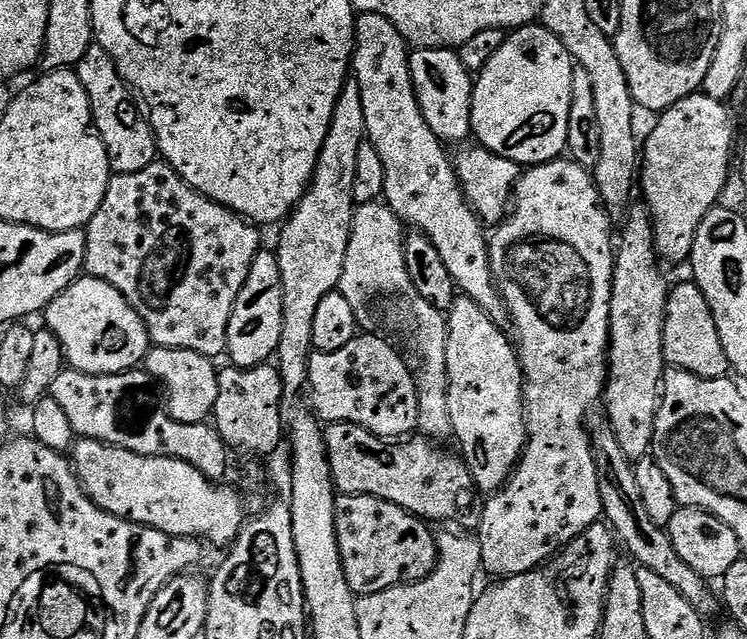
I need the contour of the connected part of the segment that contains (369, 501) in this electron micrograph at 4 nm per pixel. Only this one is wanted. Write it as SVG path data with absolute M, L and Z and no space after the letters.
M337 495L334 526L338 534L338 554L342 554L342 570L346 570L346 582L350 582L350 590L357 597L378 594L395 584L421 580L434 570L438 559L434 532L420 517L402 510L402 506L394 506L394 502L373 496Z

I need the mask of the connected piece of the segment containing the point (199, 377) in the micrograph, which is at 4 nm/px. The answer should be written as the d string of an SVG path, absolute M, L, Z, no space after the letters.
M149 347L144 357L143 367L152 375L152 379L160 385L166 397L166 407L172 418L179 424L203 424L211 417L214 406L218 402L217 365L209 357L198 354L194 350L178 350L177 348Z

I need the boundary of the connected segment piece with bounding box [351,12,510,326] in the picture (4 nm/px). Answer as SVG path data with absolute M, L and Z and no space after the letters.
M361 12L357 15L356 48L352 51L351 71L354 73L354 79L358 82L358 90L362 94L362 114L366 114L367 143L372 144L374 150L378 150L378 158L382 158L382 166L386 166L386 186L384 187L383 199L386 201L388 207L394 210L396 217L407 225L409 229L426 234L426 238L430 238L430 242L434 242L434 247L438 249L438 254L442 254L442 262L446 262L446 270L450 270L450 278L454 278L457 289L463 295L469 296L474 302L478 302L478 306L482 306L482 310L486 310L486 314L490 314L490 318L496 324L501 326L507 325L510 317L508 309L504 307L504 300L500 296L500 291L496 289L496 279L490 266L490 254L488 253L489 237L486 235L485 225L481 224L480 219L476 217L476 211L468 204L468 199L465 198L464 191L460 189L460 180L456 177L456 165L453 157L451 155L448 157L449 149L446 147L444 141L439 140L434 134L434 130L430 130L430 126L426 126L426 118L422 118L422 110L416 97L414 82L412 81L412 71L410 70L410 45L404 41L402 34L398 34L394 22L382 18L382 14Z

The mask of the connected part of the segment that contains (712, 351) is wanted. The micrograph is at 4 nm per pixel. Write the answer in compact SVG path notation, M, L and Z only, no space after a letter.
M696 283L671 285L666 302L666 314L662 326L662 350L665 365L680 368L683 372L694 374L703 380L722 380L729 375L730 369L726 350L718 338L718 326L714 326L714 314L706 294Z

